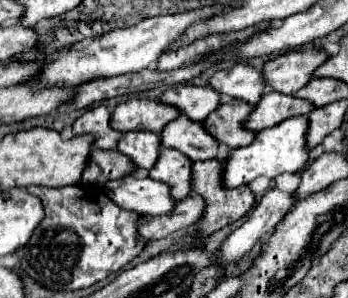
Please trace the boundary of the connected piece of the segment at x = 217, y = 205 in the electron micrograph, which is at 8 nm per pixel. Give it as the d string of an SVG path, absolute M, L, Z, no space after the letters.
M198 161L192 165L194 169L194 177L192 177L192 187L194 187L194 193L200 195L206 203L206 209L204 209L204 215L202 219L198 221L198 225L194 225L198 237L208 237L212 235L214 231L226 227L226 225L232 225L234 221L238 221L240 217L244 217L252 205L254 205L254 195L250 193L248 187L238 187L238 189L222 189L222 161Z

